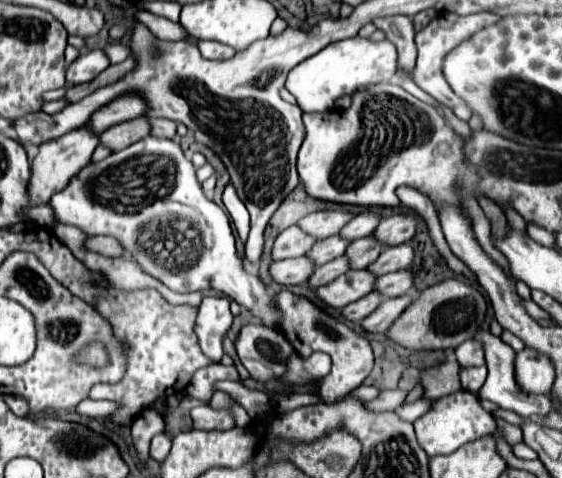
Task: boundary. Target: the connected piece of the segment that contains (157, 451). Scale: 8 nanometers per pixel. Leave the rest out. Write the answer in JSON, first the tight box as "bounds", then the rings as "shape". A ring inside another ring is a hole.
{"bounds":[151,433,171,461],"shape":[[[159,433],[159,435],[155,435],[153,439],[151,439],[151,457],[155,459],[155,461],[163,461],[165,457],[167,457],[167,453],[169,453],[169,449],[171,449],[171,439],[167,437],[167,435],[163,435],[163,433]]]}

